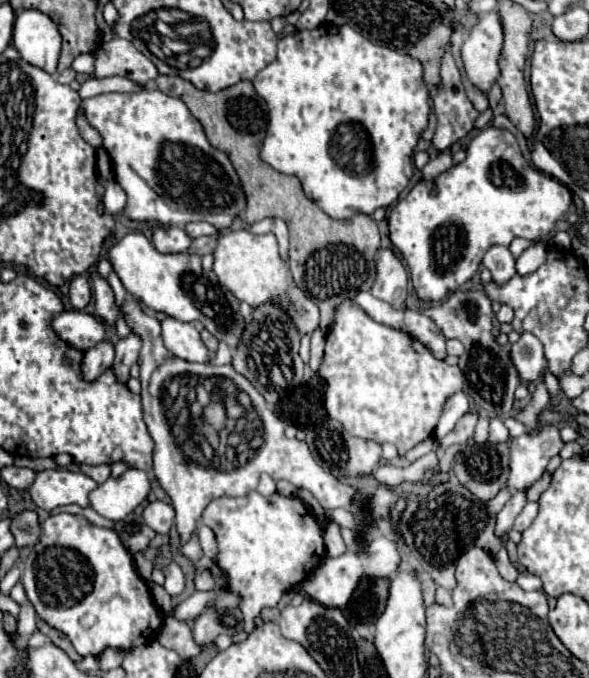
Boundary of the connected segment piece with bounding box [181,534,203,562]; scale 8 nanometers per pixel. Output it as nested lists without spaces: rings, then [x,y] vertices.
[[[193,534],[193,538],[191,538],[187,544],[181,546],[181,552],[183,552],[183,556],[189,558],[191,562],[197,562],[197,560],[203,556],[201,546],[199,546],[199,542],[197,542],[197,534]]]

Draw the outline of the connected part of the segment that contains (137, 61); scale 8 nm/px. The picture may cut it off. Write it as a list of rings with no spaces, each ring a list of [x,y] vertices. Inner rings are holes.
[[[113,38],[111,42],[103,44],[97,58],[95,58],[95,76],[105,78],[105,76],[125,76],[141,86],[157,78],[157,68],[155,64],[137,52],[133,44],[125,38]]]

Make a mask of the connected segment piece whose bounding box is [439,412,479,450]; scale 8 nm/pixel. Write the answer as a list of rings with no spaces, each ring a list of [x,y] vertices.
[[[467,412],[467,414],[457,422],[457,426],[455,426],[447,436],[443,436],[443,438],[439,440],[439,448],[445,450],[445,448],[451,446],[451,444],[465,444],[465,442],[473,436],[473,432],[475,432],[477,418],[479,418],[477,412]]]

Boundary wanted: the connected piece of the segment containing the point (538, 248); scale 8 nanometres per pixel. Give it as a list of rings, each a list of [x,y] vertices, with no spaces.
[[[535,242],[533,246],[529,246],[519,258],[517,258],[517,272],[519,274],[529,274],[533,270],[537,270],[547,256],[547,246],[545,242]]]

